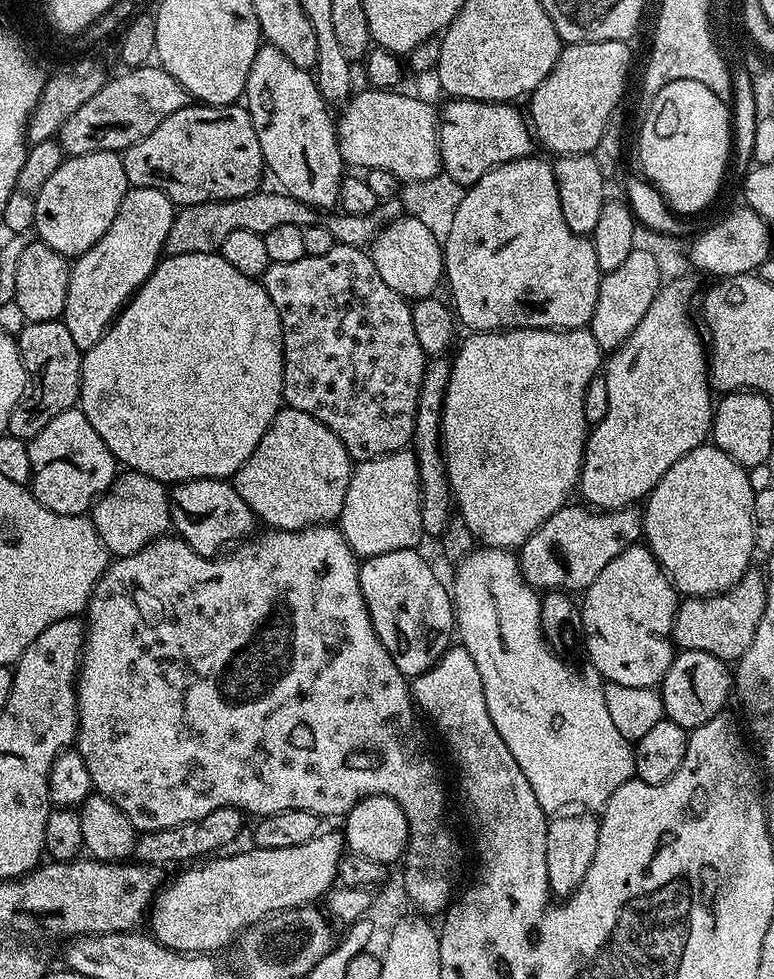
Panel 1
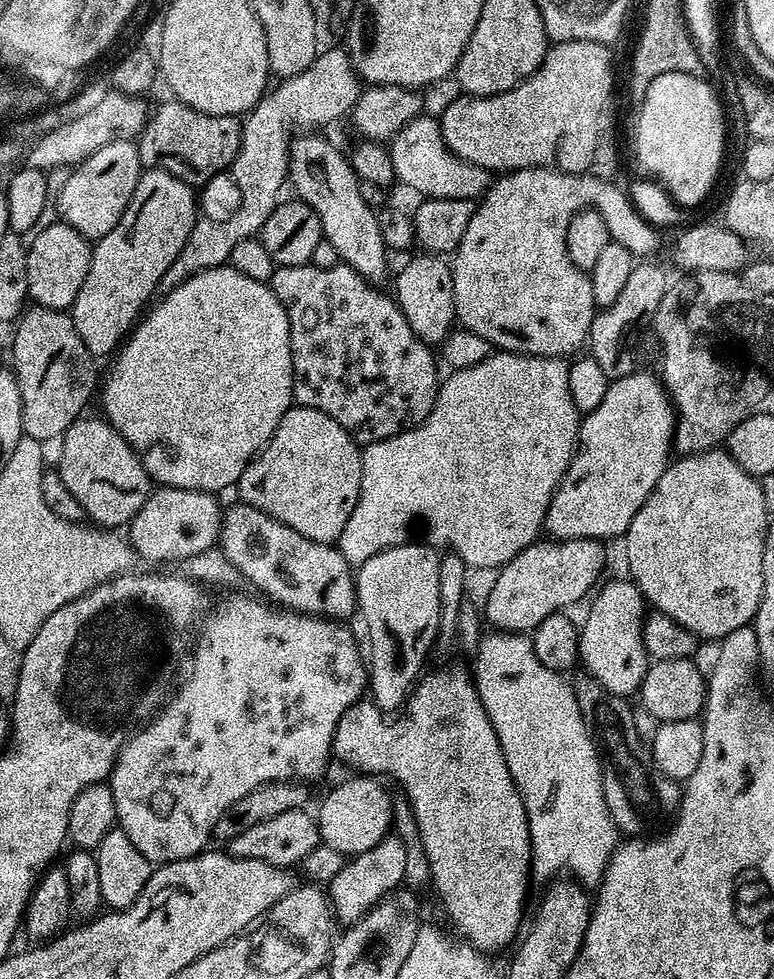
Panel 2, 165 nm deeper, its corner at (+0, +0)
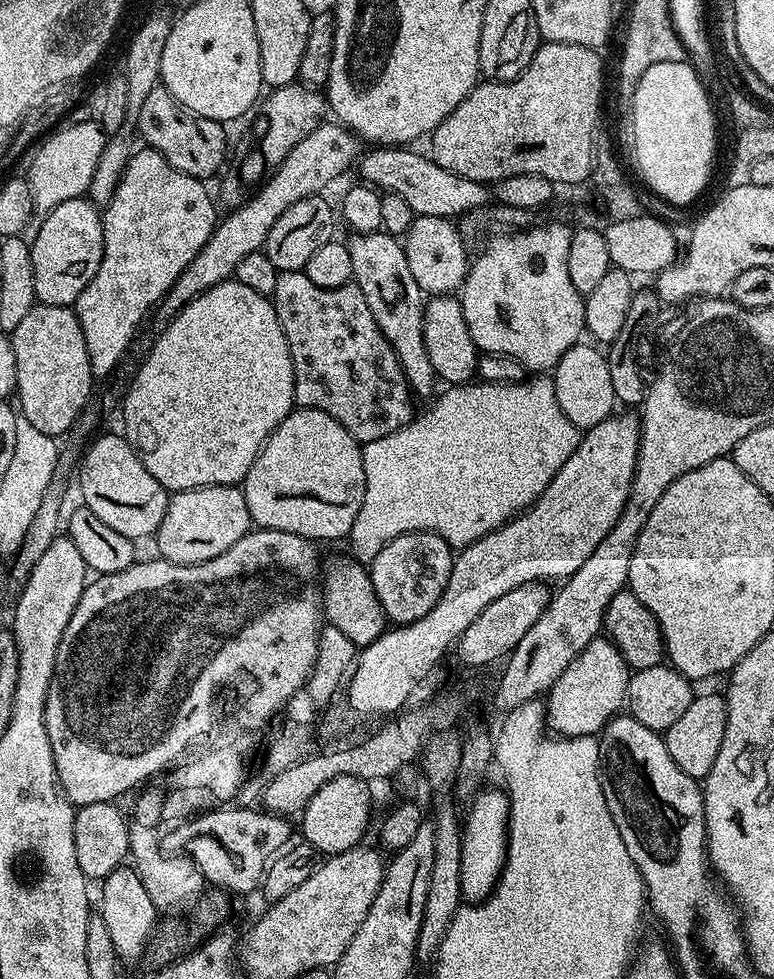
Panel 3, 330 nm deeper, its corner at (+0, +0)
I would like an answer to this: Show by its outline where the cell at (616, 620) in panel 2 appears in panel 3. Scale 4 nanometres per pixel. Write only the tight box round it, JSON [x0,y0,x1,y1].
[546,638,630,738]

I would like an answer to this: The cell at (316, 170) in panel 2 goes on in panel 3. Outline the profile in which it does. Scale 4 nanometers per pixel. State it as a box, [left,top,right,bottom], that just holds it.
[347,230,438,397]

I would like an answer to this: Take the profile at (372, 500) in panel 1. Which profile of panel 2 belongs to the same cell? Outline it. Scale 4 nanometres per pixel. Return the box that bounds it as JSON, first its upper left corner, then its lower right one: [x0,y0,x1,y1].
[338,350,582,570]

